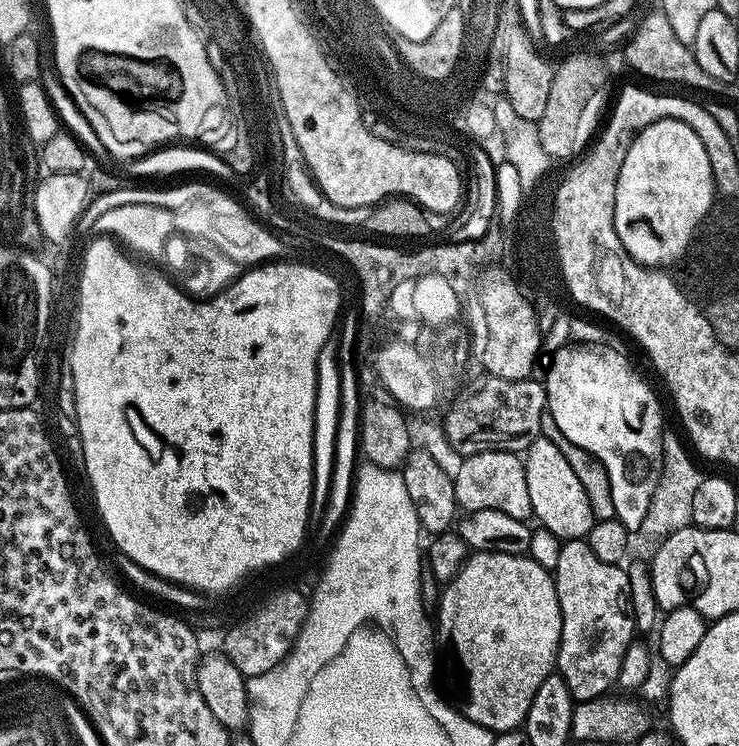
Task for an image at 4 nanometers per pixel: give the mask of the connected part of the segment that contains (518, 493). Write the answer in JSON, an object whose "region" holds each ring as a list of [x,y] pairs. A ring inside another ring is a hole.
{"region":[[[479,452],[463,457],[462,466],[454,480],[456,503],[465,513],[474,510],[502,510],[510,518],[525,522],[533,519],[530,490],[526,486],[523,459],[514,452]]]}

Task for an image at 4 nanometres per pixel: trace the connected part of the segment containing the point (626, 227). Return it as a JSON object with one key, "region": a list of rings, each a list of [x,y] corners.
{"region":[[[659,120],[634,138],[630,150],[626,150],[626,162],[618,174],[618,186],[614,194],[614,230],[622,238],[622,246],[641,266],[659,269],[675,265],[688,251],[693,236],[714,203],[714,189],[710,161],[701,139],[690,126],[681,120]]]}

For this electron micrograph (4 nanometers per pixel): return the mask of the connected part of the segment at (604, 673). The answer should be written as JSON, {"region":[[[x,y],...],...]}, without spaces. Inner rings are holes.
{"region":[[[587,539],[566,540],[560,546],[554,579],[562,610],[562,638],[560,652],[556,655],[559,675],[563,676],[573,701],[593,700],[611,693],[617,687],[620,678],[622,658],[628,647],[634,643],[634,637],[638,632],[632,617],[630,584],[627,582],[625,569],[619,564],[601,562],[594,555],[594,550],[590,550]]]}

